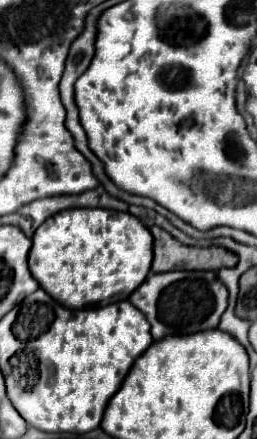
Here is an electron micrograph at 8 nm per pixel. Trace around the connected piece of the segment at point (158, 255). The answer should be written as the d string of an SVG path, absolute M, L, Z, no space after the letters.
M153 226L153 272L171 270L221 270L237 266L237 256L225 248L191 248L179 244L169 232Z

